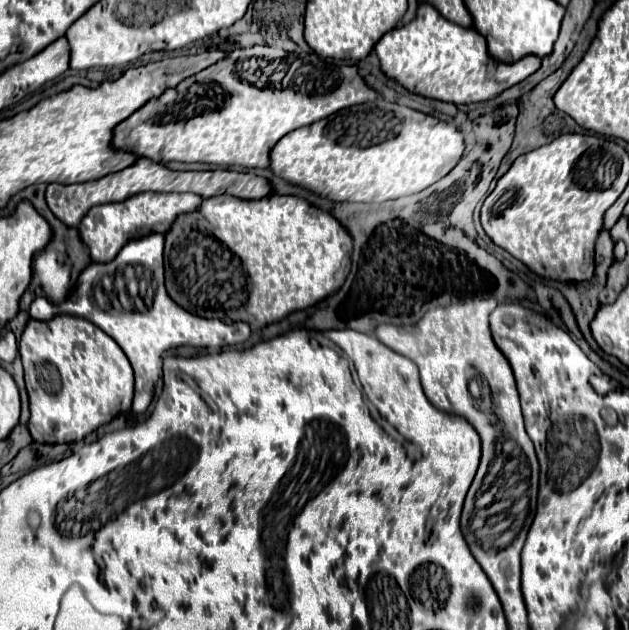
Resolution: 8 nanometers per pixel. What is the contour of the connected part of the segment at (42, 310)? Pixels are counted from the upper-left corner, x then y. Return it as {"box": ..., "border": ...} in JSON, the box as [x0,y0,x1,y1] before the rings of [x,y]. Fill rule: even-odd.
{"box":[29,297,49,319],"border":[[[37,297],[37,299],[33,301],[31,309],[29,309],[31,317],[33,317],[33,319],[47,319],[47,309],[49,309],[49,305],[47,305],[47,303],[49,303],[47,299],[41,299],[41,297]]]}

